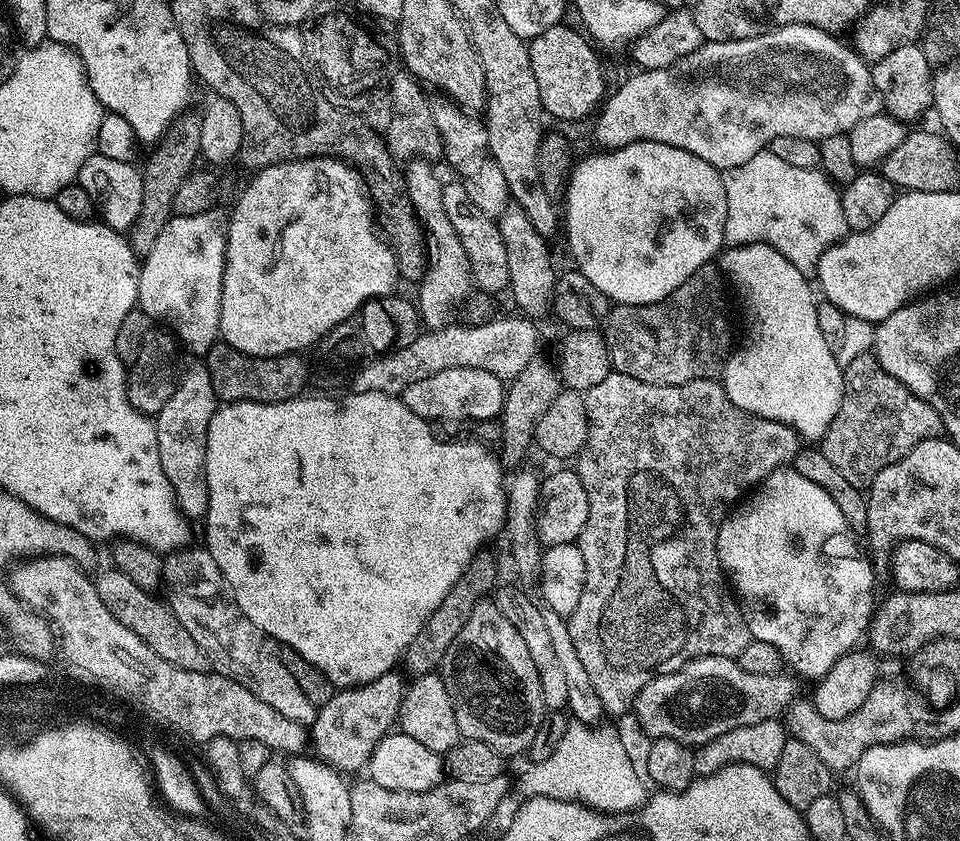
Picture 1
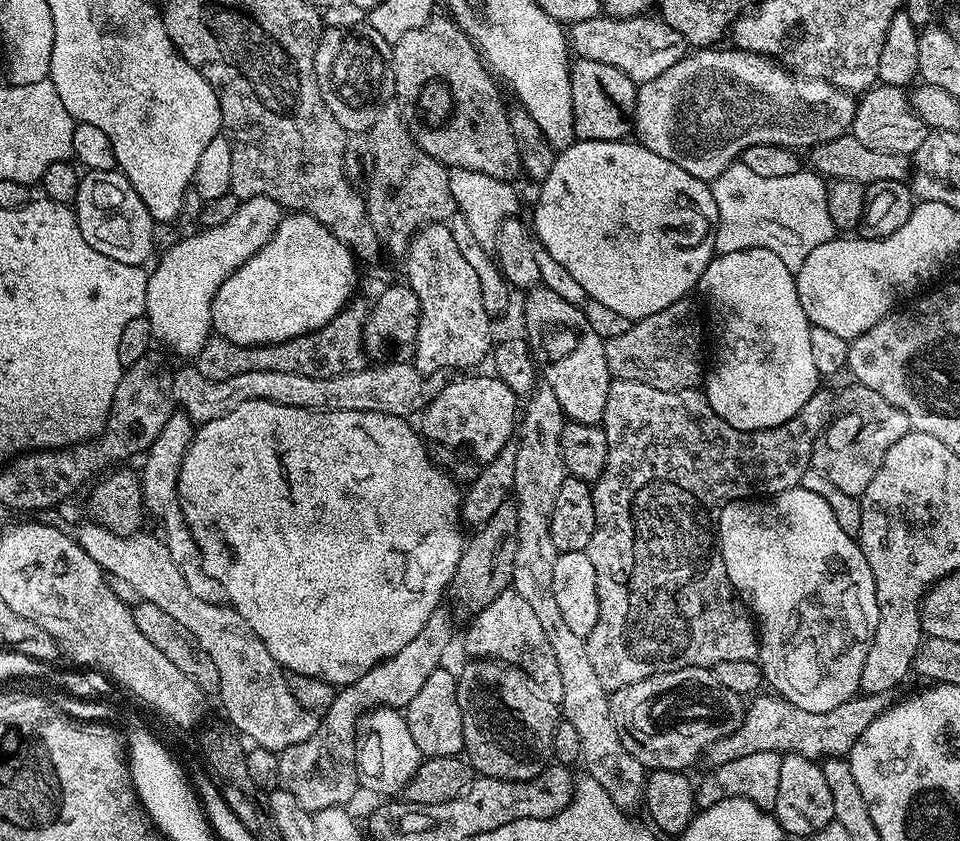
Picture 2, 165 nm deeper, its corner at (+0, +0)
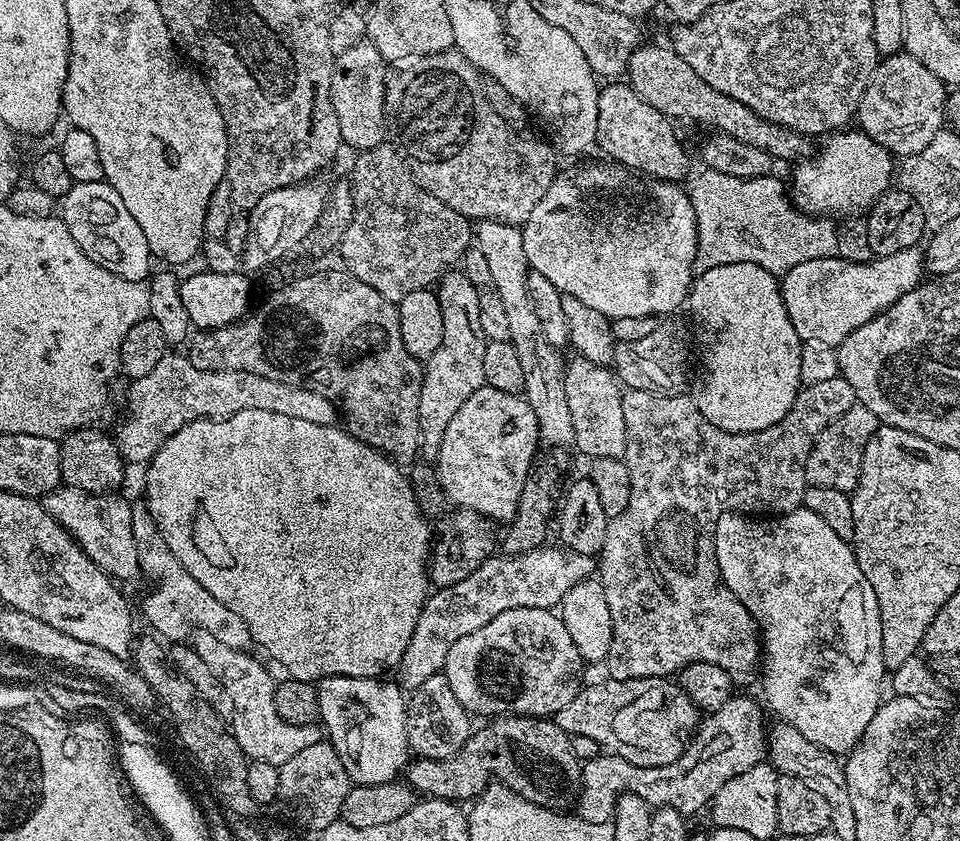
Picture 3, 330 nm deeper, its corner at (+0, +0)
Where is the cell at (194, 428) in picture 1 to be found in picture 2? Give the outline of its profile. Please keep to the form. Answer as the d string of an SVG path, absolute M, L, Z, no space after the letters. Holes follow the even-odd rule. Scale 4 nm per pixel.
M173 411L172 417L162 426L162 431L158 433L158 438L149 446L147 452L143 453L144 472L140 488L144 492L144 506L149 517L157 516L160 524L164 527L162 539L165 546L170 550L170 558L174 558L174 566L182 570L182 578L186 578L186 586L211 604L224 604L228 599L226 590L202 566L202 554L198 550L198 542L194 542L190 526L182 514L180 505L180 495L178 494L178 478L182 470L182 462L186 458L189 446L192 445L194 435L194 421L183 412Z

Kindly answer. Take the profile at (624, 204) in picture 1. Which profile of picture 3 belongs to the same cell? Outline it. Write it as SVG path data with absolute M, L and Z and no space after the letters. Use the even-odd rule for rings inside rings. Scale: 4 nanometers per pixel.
M615 162L603 163L592 164L589 168L580 168L573 176L557 175L550 190L546 190L542 202L538 202L538 206L534 206L534 210L530 210L530 218L522 225L524 235L522 246L525 248L528 267L531 271L543 274L545 278L550 278L550 282L554 282L556 289L563 295L573 296L586 302L586 306L598 310L598 314L608 317L611 321L618 318L638 318L639 316L663 317L663 312L672 312L679 304L681 307L687 301L694 279L692 267L695 269L698 264L696 259L698 226L696 225L692 197L685 189L683 192L677 183L655 178L641 178Z

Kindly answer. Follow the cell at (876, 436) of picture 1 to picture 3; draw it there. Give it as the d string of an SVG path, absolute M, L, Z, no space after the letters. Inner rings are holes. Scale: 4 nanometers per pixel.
M859 402L846 414L842 414L832 424L820 431L814 446L810 450L810 458L806 458L806 478L814 486L826 486L830 490L842 490L849 494L856 491L856 481L860 479L862 454L866 450L866 442L876 433L878 421L866 406Z

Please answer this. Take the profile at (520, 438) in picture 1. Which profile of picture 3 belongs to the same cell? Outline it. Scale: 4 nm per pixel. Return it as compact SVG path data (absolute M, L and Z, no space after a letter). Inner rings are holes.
M453 507L439 517L434 524L434 539L430 553L431 583L436 588L449 588L458 582L462 582L462 578L474 574L474 570L478 570L478 566L482 566L482 562L486 562L497 551L498 532L495 532L492 528L495 528L493 521L469 508Z

